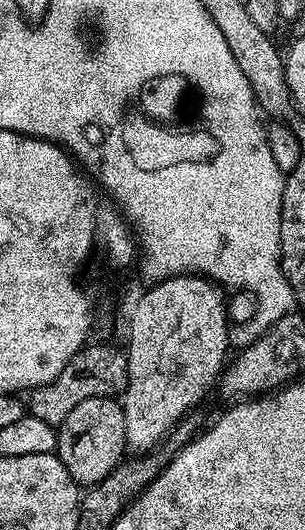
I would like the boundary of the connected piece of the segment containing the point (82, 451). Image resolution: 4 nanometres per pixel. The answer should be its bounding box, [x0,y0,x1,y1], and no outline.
[56,396,126,486]

